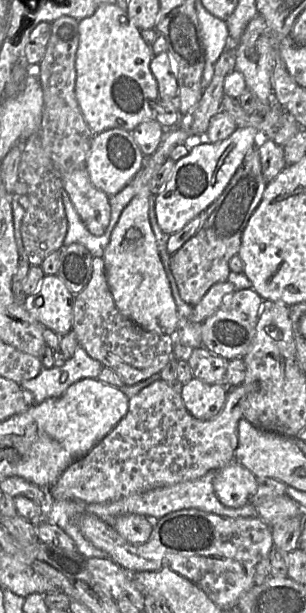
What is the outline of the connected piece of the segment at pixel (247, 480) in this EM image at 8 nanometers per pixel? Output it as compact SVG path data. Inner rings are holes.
M234 460L217 470L213 486L224 506L240 508L252 502L257 490L257 477Z

